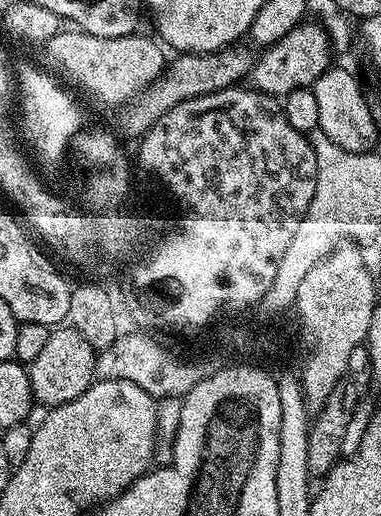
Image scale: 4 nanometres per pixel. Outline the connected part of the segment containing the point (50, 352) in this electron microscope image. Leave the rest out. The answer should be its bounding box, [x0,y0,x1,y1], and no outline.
[29,326,96,409]

